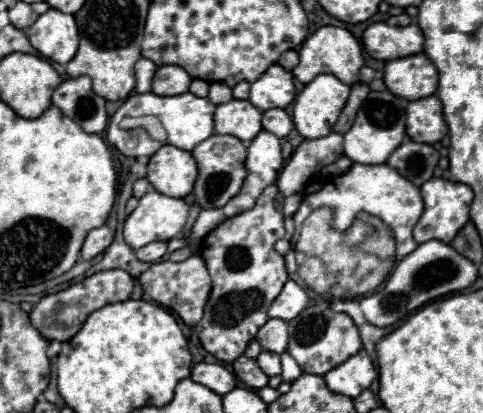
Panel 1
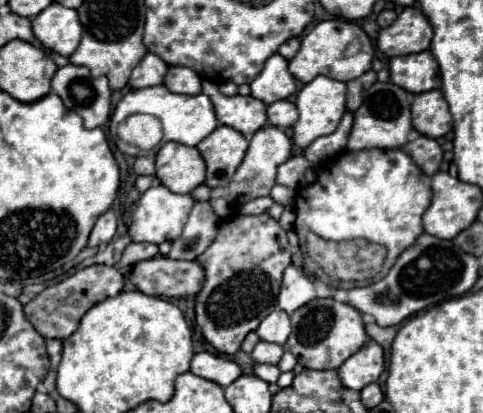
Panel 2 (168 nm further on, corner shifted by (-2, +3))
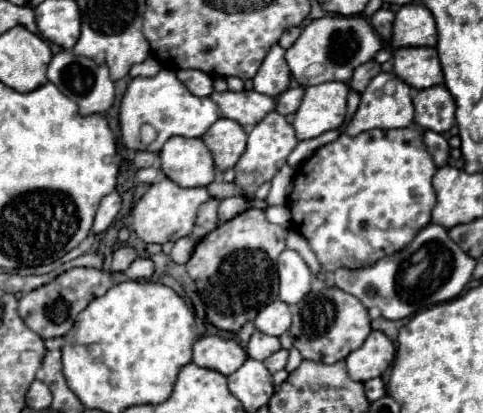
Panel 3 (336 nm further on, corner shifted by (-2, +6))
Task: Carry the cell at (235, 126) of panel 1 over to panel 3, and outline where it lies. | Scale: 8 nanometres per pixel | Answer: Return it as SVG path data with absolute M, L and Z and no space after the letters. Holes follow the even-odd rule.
M255 90L213 92L211 100L219 106L223 118L237 120L241 126L259 122L259 118L265 118L275 108L275 100L271 96L259 94Z

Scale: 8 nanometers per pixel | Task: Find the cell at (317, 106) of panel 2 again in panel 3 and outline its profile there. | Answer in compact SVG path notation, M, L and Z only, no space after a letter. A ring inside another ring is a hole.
M323 82L305 88L305 98L295 112L295 132L299 140L317 138L327 130L337 130L345 122L347 84Z

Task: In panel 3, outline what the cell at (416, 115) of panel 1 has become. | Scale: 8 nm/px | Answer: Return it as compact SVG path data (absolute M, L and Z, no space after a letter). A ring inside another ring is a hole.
M431 86L419 90L413 98L415 124L423 130L447 132L455 124L455 100L445 86Z

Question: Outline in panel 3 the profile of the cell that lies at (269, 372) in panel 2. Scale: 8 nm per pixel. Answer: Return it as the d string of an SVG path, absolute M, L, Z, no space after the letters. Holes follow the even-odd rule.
M281 348L277 350L275 354L271 354L267 360L265 360L265 366L269 372L277 372L277 370L283 370L285 364L287 364L287 358L289 358L289 350Z

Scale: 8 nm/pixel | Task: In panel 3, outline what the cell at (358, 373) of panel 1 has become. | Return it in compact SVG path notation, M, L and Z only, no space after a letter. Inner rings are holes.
M373 330L361 348L351 352L345 362L349 376L357 382L367 382L371 378L379 378L393 362L395 346L393 342L379 330Z

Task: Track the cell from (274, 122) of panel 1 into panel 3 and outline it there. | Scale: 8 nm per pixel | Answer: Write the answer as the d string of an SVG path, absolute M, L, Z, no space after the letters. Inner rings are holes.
M297 86L297 88L289 88L289 90L285 90L285 92L277 98L275 110L277 110L279 114L283 114L283 116L293 114L293 112L299 108L301 100L303 100L303 90L305 90L303 86Z

